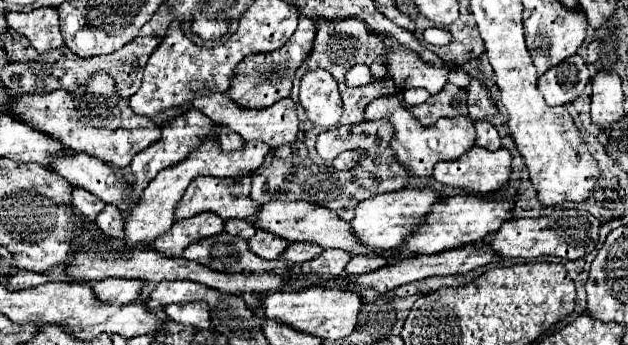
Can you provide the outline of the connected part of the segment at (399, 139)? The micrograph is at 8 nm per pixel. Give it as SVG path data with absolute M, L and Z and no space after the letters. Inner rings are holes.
M394 94L388 98L378 98L372 104L368 104L366 108L366 118L368 120L378 120L382 116L388 116L390 122L394 124L394 138L392 138L392 150L398 158L398 162L412 174L418 178L430 178L434 164L440 160L454 160L460 158L460 154L464 154L468 148L474 146L476 140L476 130L474 130L474 120L470 120L468 116L456 116L456 118L440 118L434 126L424 128L420 126L414 116L402 108L404 100L402 94Z

